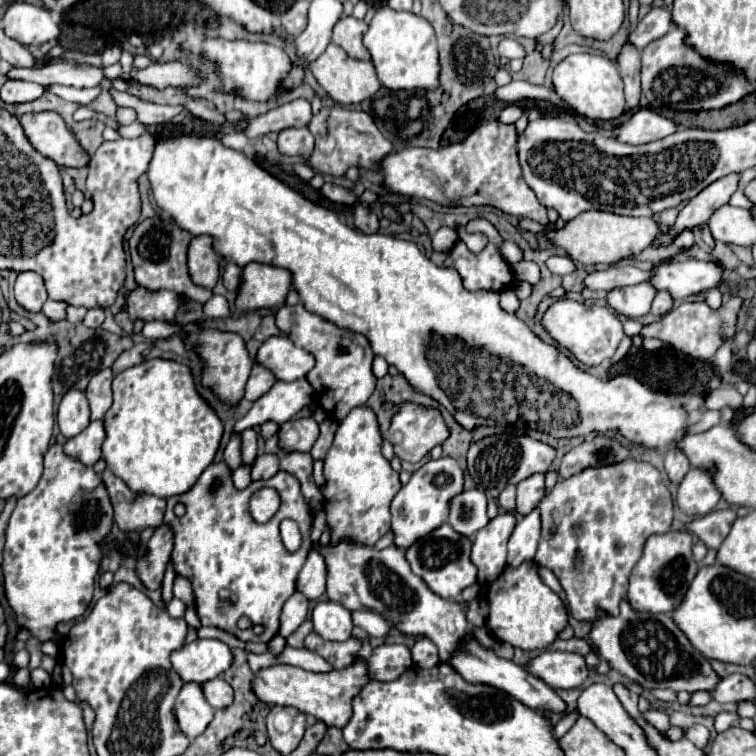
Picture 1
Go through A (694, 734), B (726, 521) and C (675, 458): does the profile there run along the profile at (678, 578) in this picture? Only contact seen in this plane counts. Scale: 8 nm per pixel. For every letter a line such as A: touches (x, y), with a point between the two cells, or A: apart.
A: apart
B: touches (690, 533)
C: apart

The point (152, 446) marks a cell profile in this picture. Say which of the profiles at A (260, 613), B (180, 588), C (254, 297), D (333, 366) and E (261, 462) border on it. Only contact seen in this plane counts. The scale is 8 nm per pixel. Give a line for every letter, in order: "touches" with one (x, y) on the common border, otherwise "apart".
A: touches (193, 483)
B: apart
C: apart
D: apart
E: apart

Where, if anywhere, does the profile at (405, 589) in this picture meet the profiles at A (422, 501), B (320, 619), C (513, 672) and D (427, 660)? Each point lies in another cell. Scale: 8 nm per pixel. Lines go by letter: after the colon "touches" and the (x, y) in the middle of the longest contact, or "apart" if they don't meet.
A: touches (399, 547)
B: touches (340, 603)
C: touches (450, 654)
D: touches (435, 645)

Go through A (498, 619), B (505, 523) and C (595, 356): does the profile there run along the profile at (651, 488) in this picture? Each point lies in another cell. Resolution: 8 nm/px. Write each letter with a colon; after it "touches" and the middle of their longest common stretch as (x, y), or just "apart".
A: touches (565, 605)
B: apart
C: apart

